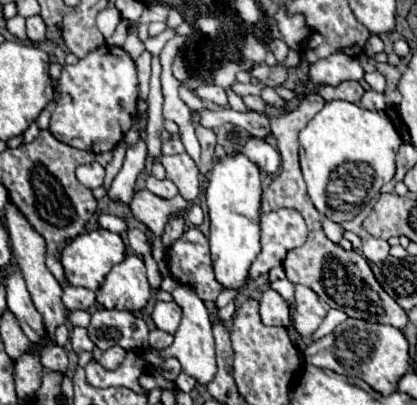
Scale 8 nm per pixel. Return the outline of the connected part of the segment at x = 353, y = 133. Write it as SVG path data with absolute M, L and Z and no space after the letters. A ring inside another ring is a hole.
M333 100L325 102L323 110L299 132L299 144L301 170L315 208L329 220L343 222L359 214L369 198L393 178L401 136L385 114ZM369 134L375 136L373 156L369 156Z

